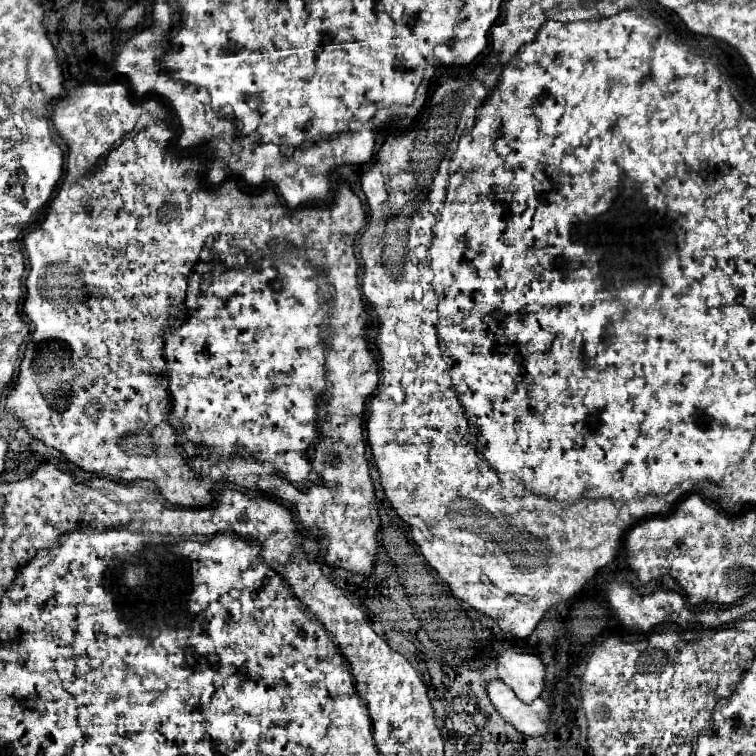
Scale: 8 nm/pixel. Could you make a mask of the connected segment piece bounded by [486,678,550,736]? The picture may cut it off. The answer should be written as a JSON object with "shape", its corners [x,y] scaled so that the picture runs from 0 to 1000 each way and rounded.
{"shape":[[[653,897],[646,907],[646,923],[659,944],[677,958],[685,968],[698,974],[717,974],[725,966],[725,947],[728,937],[717,923],[709,923],[704,931],[693,931],[685,921],[659,897]]]}

